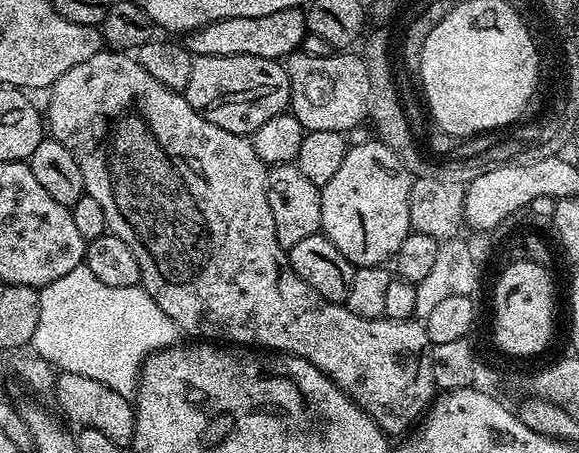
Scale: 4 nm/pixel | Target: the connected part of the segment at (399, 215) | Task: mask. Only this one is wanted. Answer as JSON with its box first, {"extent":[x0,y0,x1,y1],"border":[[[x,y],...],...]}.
{"extent":[321,140,413,266],"border":[[[380,140],[350,145],[343,156],[343,164],[321,192],[321,230],[325,237],[347,256],[352,266],[379,266],[388,263],[399,252],[399,244],[411,233],[409,225],[409,201],[413,187],[412,174],[405,167],[404,157],[387,147]]]}

